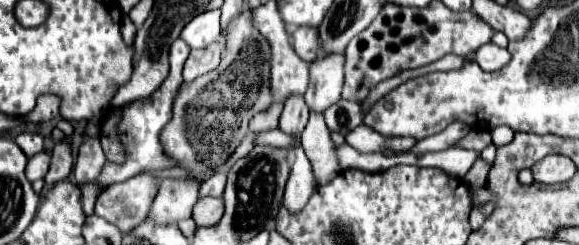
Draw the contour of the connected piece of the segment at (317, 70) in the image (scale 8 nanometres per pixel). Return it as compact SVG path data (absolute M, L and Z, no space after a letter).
M335 53L335 57L319 57L309 65L311 73L305 93L305 103L309 109L325 111L341 99L343 61L345 53Z

